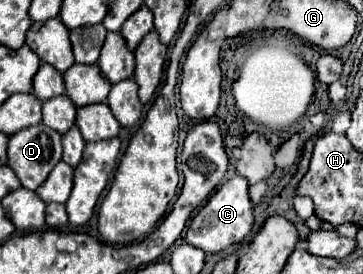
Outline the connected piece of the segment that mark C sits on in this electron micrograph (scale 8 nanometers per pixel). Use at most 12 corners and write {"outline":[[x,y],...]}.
{"outline":[[233,176],[193,216],[185,240],[203,252],[253,226],[247,180]]}

